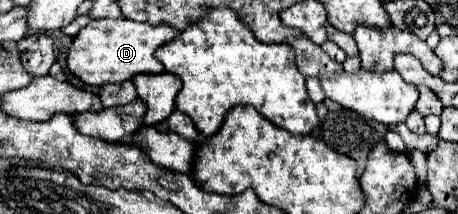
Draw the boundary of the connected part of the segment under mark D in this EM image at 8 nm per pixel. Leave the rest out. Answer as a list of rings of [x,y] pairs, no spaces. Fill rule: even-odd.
[[[128,18],[92,20],[76,34],[68,50],[68,68],[84,84],[92,86],[124,82],[134,78],[136,74],[160,74],[164,66],[154,58],[154,52],[178,34],[180,30],[172,28],[170,24],[152,26],[144,22],[132,22]]]

